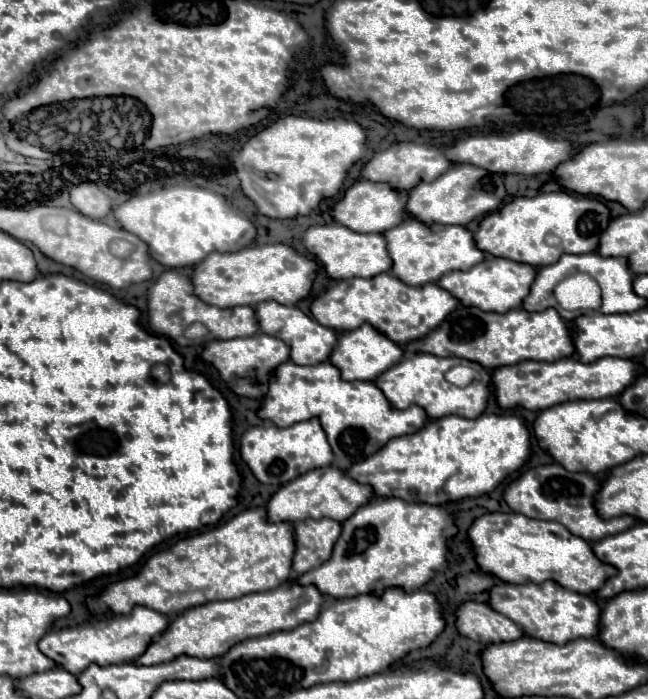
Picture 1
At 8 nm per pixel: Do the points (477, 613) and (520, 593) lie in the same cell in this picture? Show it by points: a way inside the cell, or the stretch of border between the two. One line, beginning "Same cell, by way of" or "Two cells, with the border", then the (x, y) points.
Two cells, with the border (489, 603), (493, 609), (496, 609), (496, 612), (504, 614), (504, 616), (510, 618), (520, 628), (523, 628), (525, 635)

